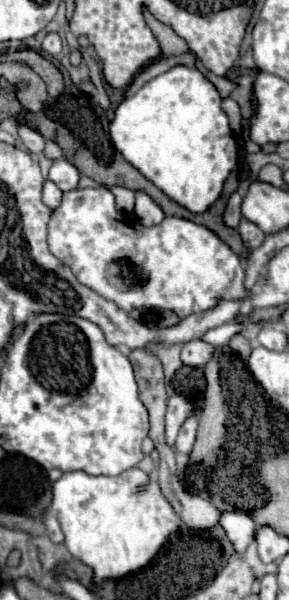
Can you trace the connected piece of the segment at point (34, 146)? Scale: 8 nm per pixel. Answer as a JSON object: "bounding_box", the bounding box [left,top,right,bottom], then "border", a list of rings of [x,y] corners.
{"bounding_box":[16,122,46,152],"border":[[[18,122],[16,126],[18,126],[18,136],[24,142],[24,146],[28,148],[28,152],[42,152],[44,150],[46,140],[42,138],[42,134],[38,130],[34,130],[34,128],[30,128],[28,124],[22,124],[22,122]]]}

